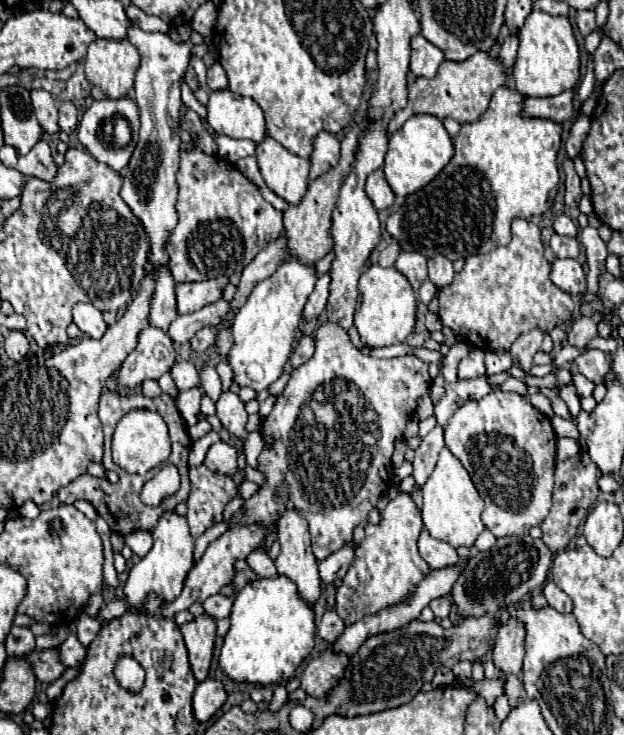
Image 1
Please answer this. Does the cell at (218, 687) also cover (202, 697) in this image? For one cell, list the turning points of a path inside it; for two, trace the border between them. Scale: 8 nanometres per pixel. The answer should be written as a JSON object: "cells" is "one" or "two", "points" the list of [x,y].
{"cells":"one","points":[[209,689]]}

